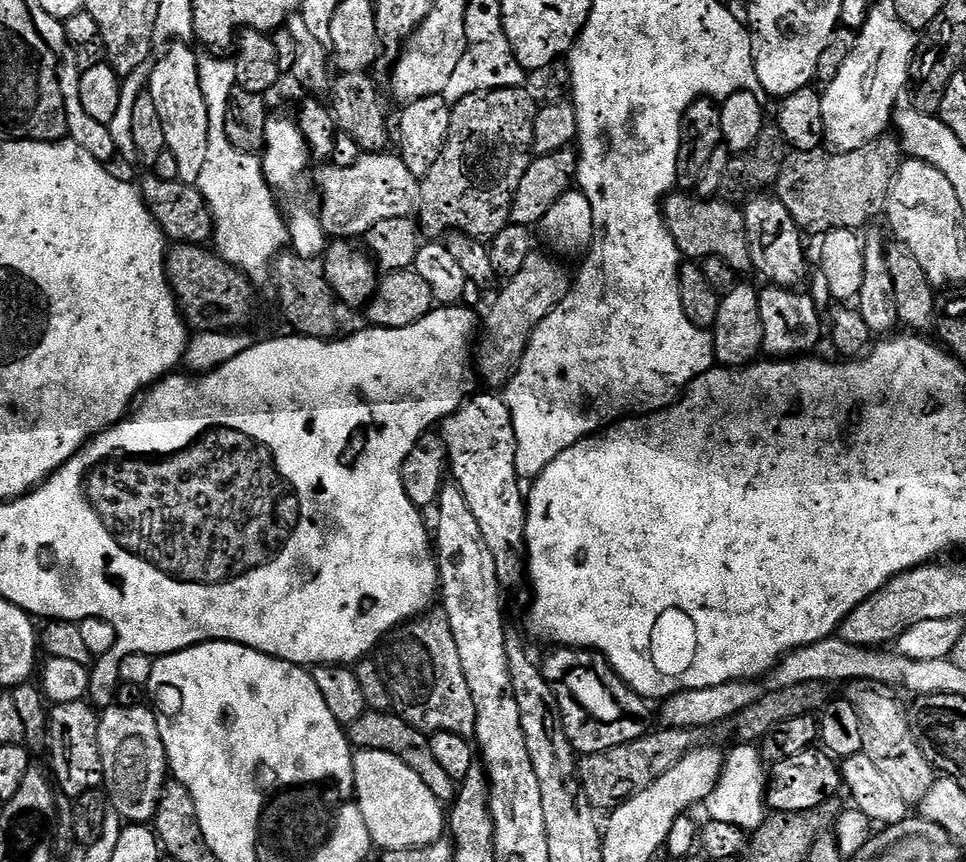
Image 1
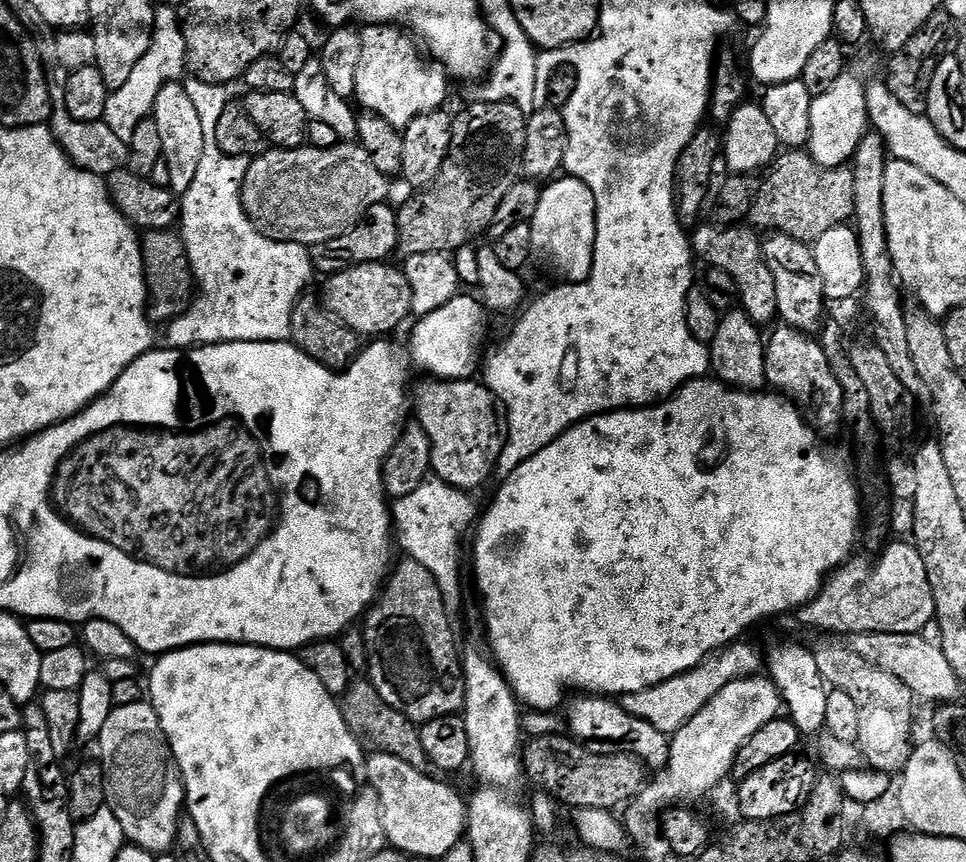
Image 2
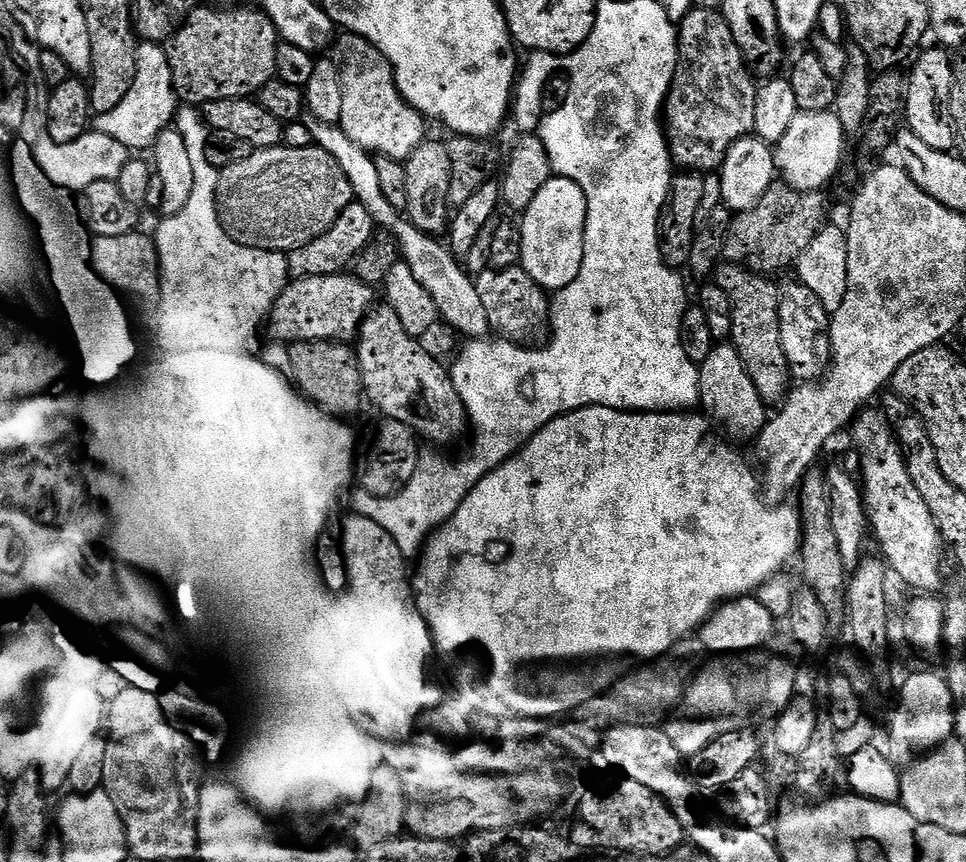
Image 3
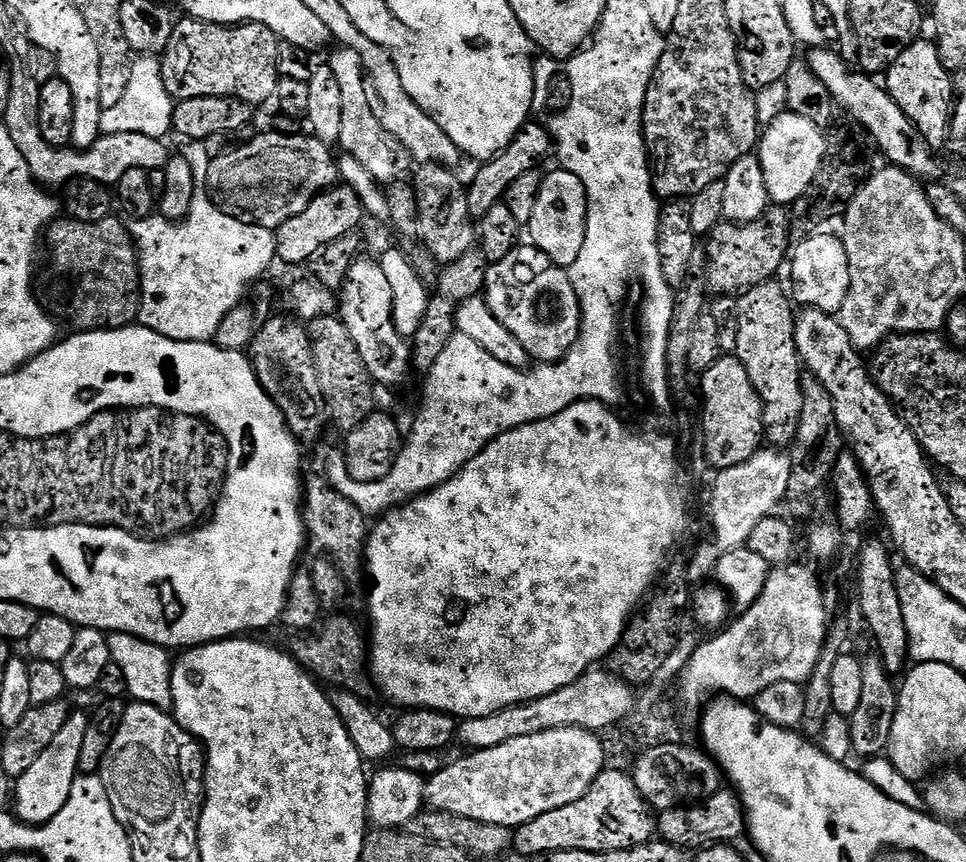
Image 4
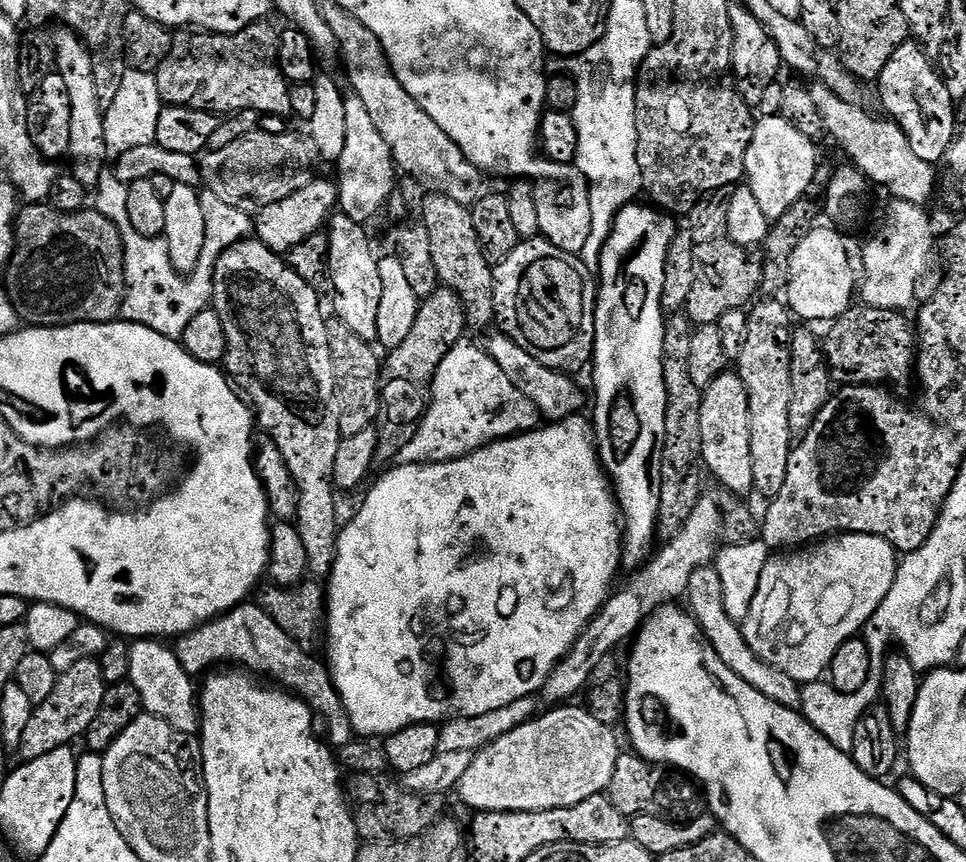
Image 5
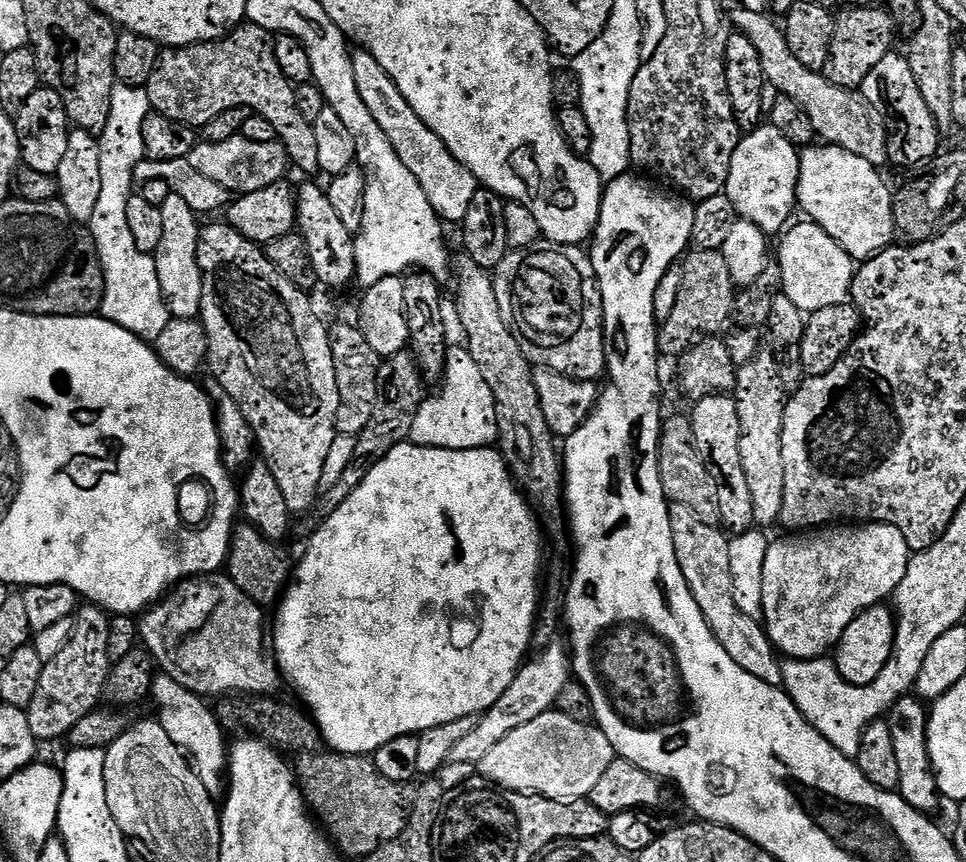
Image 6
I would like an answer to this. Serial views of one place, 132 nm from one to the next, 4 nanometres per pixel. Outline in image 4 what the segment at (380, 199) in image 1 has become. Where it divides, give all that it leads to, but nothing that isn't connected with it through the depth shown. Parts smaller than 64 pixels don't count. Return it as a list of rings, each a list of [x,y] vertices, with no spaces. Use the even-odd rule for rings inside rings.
[[[268,132],[265,136],[260,136],[260,134],[253,135],[252,139],[239,145],[233,146],[228,149],[227,152],[223,152],[220,156],[212,157],[210,162],[210,174],[208,175],[208,189],[212,196],[215,197],[217,201],[229,213],[235,214],[237,217],[243,218],[253,224],[262,226],[263,228],[278,229],[281,228],[286,222],[290,222],[290,218],[294,218],[296,214],[302,214],[302,210],[306,210],[306,206],[310,206],[310,202],[315,196],[319,196],[321,192],[328,191],[329,188],[333,187],[338,180],[337,171],[337,157],[334,155],[332,157],[333,149],[329,145],[324,144],[322,141],[316,139],[315,136],[311,134],[305,134],[305,136],[283,136],[280,132]]]

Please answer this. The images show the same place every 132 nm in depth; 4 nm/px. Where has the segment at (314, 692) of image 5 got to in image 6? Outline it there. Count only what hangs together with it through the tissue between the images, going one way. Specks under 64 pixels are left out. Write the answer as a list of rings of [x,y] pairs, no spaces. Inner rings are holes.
[[[209,574],[206,576],[198,576],[191,580],[182,580],[175,588],[171,589],[163,598],[156,601],[151,608],[147,609],[139,617],[138,620],[138,640],[141,645],[152,655],[153,661],[158,665],[159,671],[163,675],[174,678],[174,682],[178,682],[178,686],[186,686],[186,690],[190,690],[196,696],[205,698],[251,698],[254,696],[272,696],[279,690],[282,685],[281,677],[278,675],[278,669],[271,659],[264,657],[264,648],[266,652],[266,624],[264,628],[265,609],[259,604],[255,604],[250,598],[246,598],[246,594],[242,594],[242,590],[238,590],[238,586],[234,586],[234,582],[226,574]]]

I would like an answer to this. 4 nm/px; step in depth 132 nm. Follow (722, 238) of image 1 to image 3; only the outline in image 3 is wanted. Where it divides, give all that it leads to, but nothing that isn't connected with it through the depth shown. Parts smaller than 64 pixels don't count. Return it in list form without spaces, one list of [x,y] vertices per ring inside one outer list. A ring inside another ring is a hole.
[[[731,262],[721,263],[714,273],[714,282],[732,296],[731,343],[735,344],[743,358],[744,365],[754,378],[765,404],[780,406],[793,387],[794,377],[788,366],[786,350],[782,350],[780,290],[775,283],[772,285],[768,280],[771,279],[767,275]]]

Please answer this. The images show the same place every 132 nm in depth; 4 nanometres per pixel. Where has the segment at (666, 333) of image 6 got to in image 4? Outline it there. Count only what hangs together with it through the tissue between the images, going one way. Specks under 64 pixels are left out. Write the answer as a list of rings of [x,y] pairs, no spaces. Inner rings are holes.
[[[772,206],[764,217],[749,224],[721,222],[707,237],[708,291],[716,296],[734,296],[773,279],[790,256],[790,212],[784,206]]]

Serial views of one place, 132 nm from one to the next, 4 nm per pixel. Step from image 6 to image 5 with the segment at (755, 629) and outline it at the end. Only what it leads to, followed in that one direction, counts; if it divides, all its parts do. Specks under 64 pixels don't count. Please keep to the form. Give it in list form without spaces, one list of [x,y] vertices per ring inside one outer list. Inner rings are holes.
[[[703,566],[694,570],[694,574],[690,574],[687,600],[687,607],[699,624],[704,639],[710,642],[710,646],[714,646],[718,658],[722,658],[722,662],[726,662],[726,666],[730,666],[730,670],[734,670],[734,674],[742,678],[742,682],[750,682],[750,686],[754,686],[758,694],[766,694],[766,698],[782,706],[799,709],[801,685],[797,684],[794,678],[790,678],[790,674],[782,674],[782,670],[772,667],[767,660],[758,658],[758,654],[750,650],[743,627],[737,621],[735,624],[732,621],[735,620],[733,613],[726,610],[726,602],[722,598],[722,578],[719,577],[719,570],[715,566]]]

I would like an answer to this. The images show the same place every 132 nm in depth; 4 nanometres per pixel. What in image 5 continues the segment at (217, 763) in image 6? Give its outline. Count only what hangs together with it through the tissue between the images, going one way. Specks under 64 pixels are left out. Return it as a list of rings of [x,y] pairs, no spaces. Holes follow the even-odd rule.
[[[140,638],[130,647],[130,670],[128,680],[140,695],[143,711],[166,721],[179,732],[199,733],[200,710],[198,688],[193,677],[178,662],[175,651],[167,643],[156,638]]]

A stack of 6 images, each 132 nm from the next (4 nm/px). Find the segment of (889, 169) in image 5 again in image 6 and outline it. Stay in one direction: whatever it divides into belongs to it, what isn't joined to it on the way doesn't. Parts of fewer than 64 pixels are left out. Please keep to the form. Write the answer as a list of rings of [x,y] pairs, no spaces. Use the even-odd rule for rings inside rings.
[[[737,6],[733,12],[730,12],[730,24],[739,35],[750,38],[750,42],[754,42],[754,50],[758,50],[762,58],[765,81],[775,86],[781,96],[794,98],[794,102],[798,102],[798,106],[806,110],[821,141],[852,151],[854,155],[866,159],[875,166],[889,163],[890,132],[886,127],[885,117],[869,110],[866,107],[865,97],[859,91],[839,88],[830,83],[823,74],[806,70],[806,66],[802,66],[802,62],[798,62],[798,58],[790,54],[790,46],[784,37],[783,27],[767,11],[755,12]]]

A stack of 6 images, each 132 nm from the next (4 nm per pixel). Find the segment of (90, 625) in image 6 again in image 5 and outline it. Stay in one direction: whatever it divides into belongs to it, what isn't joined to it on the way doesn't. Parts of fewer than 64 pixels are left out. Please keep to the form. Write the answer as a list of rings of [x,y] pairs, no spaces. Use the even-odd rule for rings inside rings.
[[[96,658],[74,662],[68,670],[59,673],[54,682],[54,690],[50,690],[50,696],[46,698],[46,702],[35,705],[30,722],[26,722],[26,730],[22,734],[22,742],[18,749],[18,755],[21,756],[19,759],[25,762],[42,758],[43,755],[49,754],[52,750],[71,745],[72,740],[78,739],[79,736],[81,739],[87,733],[90,722],[94,722],[94,718],[98,718],[98,710],[102,710],[105,687],[100,662]]]

